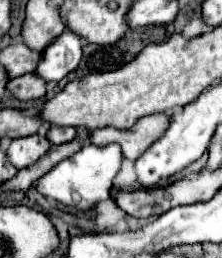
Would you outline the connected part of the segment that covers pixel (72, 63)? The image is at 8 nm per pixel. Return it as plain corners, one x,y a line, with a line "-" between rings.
66,31
44,49
42,61
36,73
46,81
58,83
60,79
64,79
68,73
72,73
78,67
82,57
84,57
82,37
76,35
74,31

